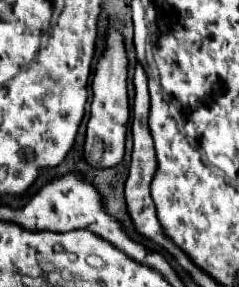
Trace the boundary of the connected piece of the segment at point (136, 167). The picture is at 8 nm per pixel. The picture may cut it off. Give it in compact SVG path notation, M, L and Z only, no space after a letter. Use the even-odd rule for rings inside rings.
M137 65L135 67L135 75L133 75L133 85L135 85L135 101L133 101L133 125L131 125L131 131L133 131L133 159L131 159L131 169L129 169L129 179L125 183L125 199L127 199L127 209L129 209L129 215L135 223L135 229L149 237L151 241L159 243L163 249L167 249L179 263L179 255L183 255L183 251L165 235L159 219L157 219L157 211L155 211L155 203L151 199L151 179L155 175L155 169L157 169L157 159L155 159L155 143L151 139L151 129L147 127L147 115L149 115L149 105L151 105L151 99L149 99L149 89L147 89L147 75L145 75L145 69L143 65Z

